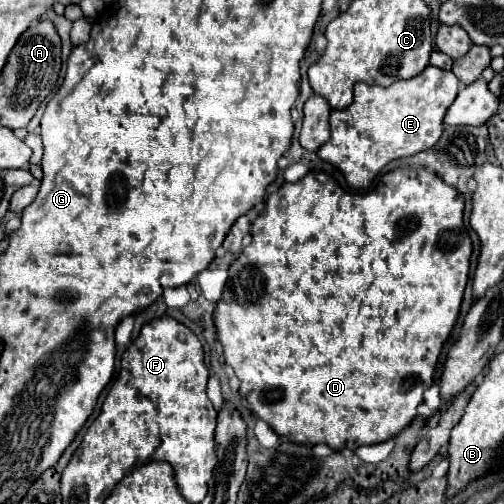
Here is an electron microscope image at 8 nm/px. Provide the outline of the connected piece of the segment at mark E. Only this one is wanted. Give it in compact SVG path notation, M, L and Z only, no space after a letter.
M428 65L424 73L408 81L396 81L390 87L366 83L354 85L354 101L342 111L330 115L330 139L316 155L342 171L346 183L354 189L368 189L378 171L388 161L416 155L438 143L446 109L458 95L460 81L452 71Z

